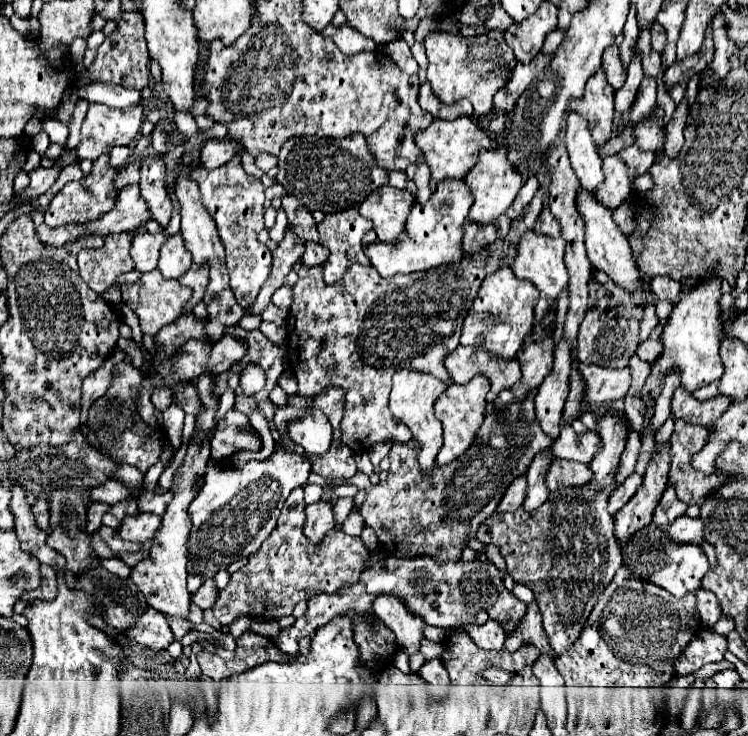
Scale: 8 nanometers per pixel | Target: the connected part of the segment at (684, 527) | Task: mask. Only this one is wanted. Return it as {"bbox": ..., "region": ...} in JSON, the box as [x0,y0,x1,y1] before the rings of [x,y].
{"bbox":[666,515,704,543],"region":[[[680,515],[676,517],[668,527],[666,527],[666,537],[674,539],[676,543],[700,543],[704,537],[704,529],[702,529],[702,521],[700,519],[692,519],[688,515]]]}

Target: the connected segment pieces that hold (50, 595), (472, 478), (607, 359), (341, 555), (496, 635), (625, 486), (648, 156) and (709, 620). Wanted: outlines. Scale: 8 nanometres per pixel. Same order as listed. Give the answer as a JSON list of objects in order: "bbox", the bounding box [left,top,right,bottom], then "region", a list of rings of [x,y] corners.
[{"bbox":[22,565,56,601],"region":[[[42,565],[40,567],[40,573],[42,573],[42,587],[38,587],[36,591],[30,591],[30,593],[24,593],[22,599],[24,601],[30,601],[34,597],[40,597],[40,599],[54,599],[56,597],[56,571],[48,565]]]},{"bbox":[360,391,554,561],"region":[[[532,391],[522,405],[488,411],[472,447],[456,461],[434,467],[432,475],[420,473],[420,447],[414,439],[392,445],[388,453],[388,477],[368,489],[360,507],[366,525],[370,525],[378,541],[390,549],[390,555],[432,555],[438,561],[460,559],[460,553],[466,547],[466,535],[476,535],[478,525],[494,513],[510,481],[524,475],[532,457],[542,449],[548,449],[554,441],[542,433],[534,417],[534,393],[536,391]]]},{"bbox":[578,269,644,367],"region":[[[594,269],[590,277],[590,309],[578,333],[578,361],[600,367],[626,367],[628,359],[636,353],[640,343],[642,317],[644,307],[634,305],[630,293],[626,293],[620,285],[614,285],[606,273]]]},{"bbox":[212,487,370,625],"region":[[[298,487],[286,499],[278,525],[262,543],[262,549],[250,555],[248,563],[230,577],[228,587],[218,593],[212,611],[222,625],[230,625],[240,615],[252,619],[278,619],[290,615],[300,599],[310,599],[318,593],[336,593],[342,585],[358,581],[370,561],[370,549],[360,537],[346,535],[342,529],[332,529],[318,545],[312,545],[302,535],[305,507],[303,488]]]},{"bbox":[464,621,506,651],"region":[[[486,621],[484,625],[468,625],[464,629],[470,633],[474,643],[486,651],[502,649],[502,645],[506,641],[506,629],[502,629],[502,625],[498,625],[498,621]]]},{"bbox":[608,473,642,515],"region":[[[632,473],[622,485],[618,485],[614,491],[612,491],[612,495],[610,495],[610,501],[608,501],[608,513],[610,515],[616,515],[616,511],[620,511],[630,499],[632,499],[632,495],[638,491],[638,487],[642,485],[642,475],[638,475],[638,473]]]},{"bbox":[618,145,654,179],"region":[[[636,145],[622,149],[618,155],[620,155],[620,157],[624,159],[624,163],[628,165],[628,173],[630,173],[632,179],[638,177],[638,175],[642,175],[642,173],[646,173],[646,171],[652,167],[652,163],[654,163],[654,153],[642,151],[642,149],[638,149]]]},{"bbox":[696,587,722,627],"region":[[[700,587],[696,591],[696,599],[698,599],[698,611],[700,611],[700,617],[702,617],[702,623],[712,627],[720,619],[720,615],[722,615],[718,599],[714,597],[714,593],[710,593],[704,587]]]}]

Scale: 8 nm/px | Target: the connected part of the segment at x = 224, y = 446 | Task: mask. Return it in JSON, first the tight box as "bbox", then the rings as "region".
{"bbox":[210,409,262,461],"region":[[[230,409],[224,415],[224,419],[218,421],[210,445],[212,445],[212,459],[220,461],[240,449],[258,451],[262,447],[262,441],[254,435],[249,417],[236,409]]]}

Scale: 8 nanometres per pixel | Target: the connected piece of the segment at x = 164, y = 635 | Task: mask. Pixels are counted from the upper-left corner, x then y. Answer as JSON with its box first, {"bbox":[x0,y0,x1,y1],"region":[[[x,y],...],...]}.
{"bbox":[126,609,174,649],"region":[[[148,609],[146,615],[126,633],[128,639],[152,647],[152,649],[166,649],[174,640],[172,629],[168,625],[166,615],[158,613],[156,609]]]}

